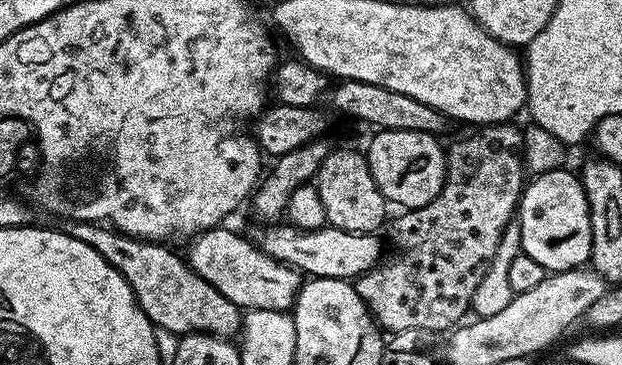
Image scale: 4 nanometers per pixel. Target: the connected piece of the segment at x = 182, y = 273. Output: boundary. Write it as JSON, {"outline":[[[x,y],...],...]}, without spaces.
{"outline":[[[67,220],[62,229],[78,241],[86,241],[111,267],[118,269],[130,285],[138,305],[146,313],[153,327],[170,329],[170,333],[191,335],[203,333],[219,335],[231,340],[242,331],[242,309],[234,301],[226,301],[210,281],[202,281],[183,254],[175,255],[171,246],[151,243],[149,239],[135,239],[117,231],[115,227],[86,221]]]}

